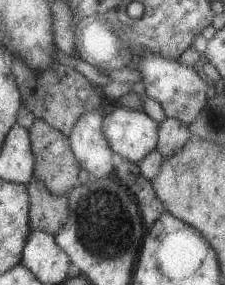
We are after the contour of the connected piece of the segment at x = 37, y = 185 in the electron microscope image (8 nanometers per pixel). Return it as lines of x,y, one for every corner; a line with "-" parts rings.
35,178
31,179
27,186
30,196
30,229
56,235
69,218
67,196
52,195
47,187

